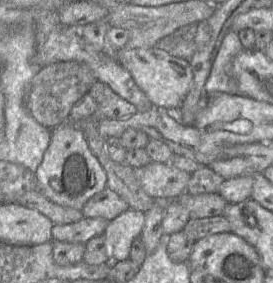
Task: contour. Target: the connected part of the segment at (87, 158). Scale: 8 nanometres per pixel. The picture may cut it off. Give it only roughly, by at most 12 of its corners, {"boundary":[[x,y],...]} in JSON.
{"boundary":[[77,124],[52,128],[37,190],[81,210],[107,175]]}

